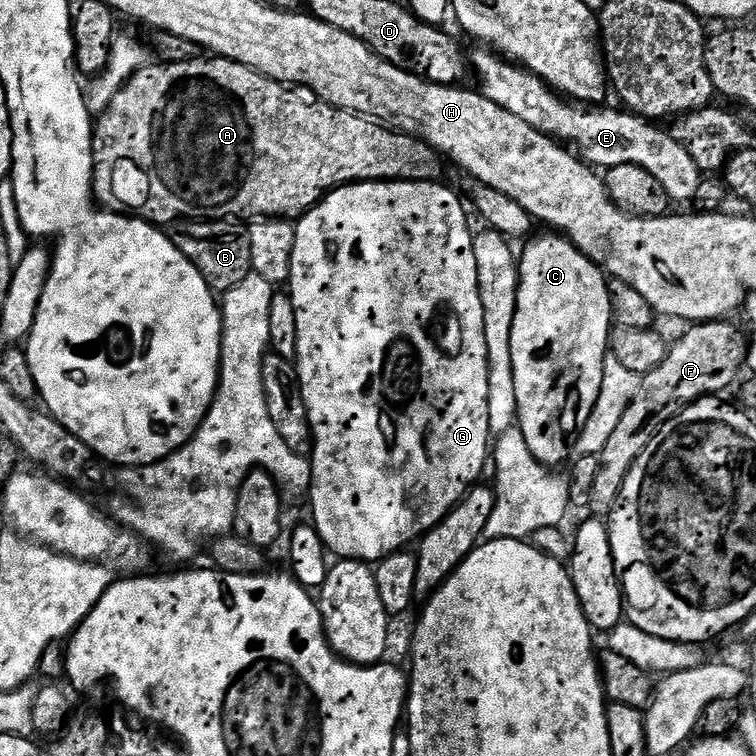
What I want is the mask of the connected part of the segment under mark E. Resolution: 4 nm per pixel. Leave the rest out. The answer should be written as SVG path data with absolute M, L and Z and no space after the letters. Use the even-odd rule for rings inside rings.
M491 50L480 51L484 52L471 53L470 64L474 76L476 72L480 79L479 91L490 98L490 102L498 102L498 106L502 106L502 110L510 110L510 114L518 114L522 122L530 122L530 126L542 134L569 145L577 144L580 147L579 155L597 169L607 170L614 166L637 164L642 166L642 170L654 174L658 182L662 182L669 201L695 201L699 197L702 173L694 158L690 158L687 150L672 137L671 131L664 129L663 132L660 129L663 127L642 116L633 116L631 112L619 107L585 106L573 102L549 88L545 80L539 80L527 68L522 68Z

